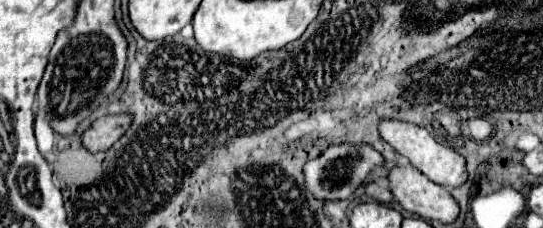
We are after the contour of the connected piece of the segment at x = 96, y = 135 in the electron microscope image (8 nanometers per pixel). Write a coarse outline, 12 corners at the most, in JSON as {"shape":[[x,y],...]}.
{"shape":[[129,113],[105,115],[83,133],[89,151],[107,151],[131,125]]}

